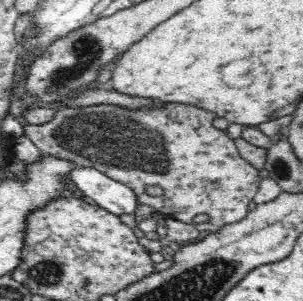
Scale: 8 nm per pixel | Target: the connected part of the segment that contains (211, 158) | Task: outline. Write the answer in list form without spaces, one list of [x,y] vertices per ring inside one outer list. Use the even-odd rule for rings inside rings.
[[[171,102],[139,110],[99,104],[75,108],[57,107],[55,116],[47,124],[26,123],[22,129],[41,153],[67,159],[77,167],[100,170],[108,178],[131,188],[139,204],[149,205],[155,212],[168,218],[193,224],[197,215],[206,214],[210,219],[206,223],[195,223],[197,230],[219,232],[223,226],[247,217],[249,203],[258,192],[262,179],[259,171],[239,154],[235,141],[225,134],[225,130],[213,126],[215,117],[217,114],[211,111]],[[149,186],[161,187],[163,194],[149,196],[145,191]]]

